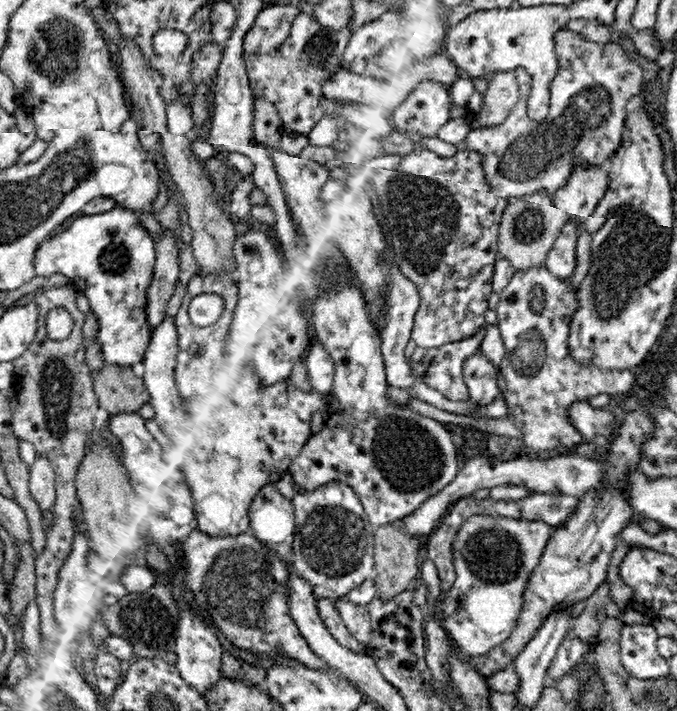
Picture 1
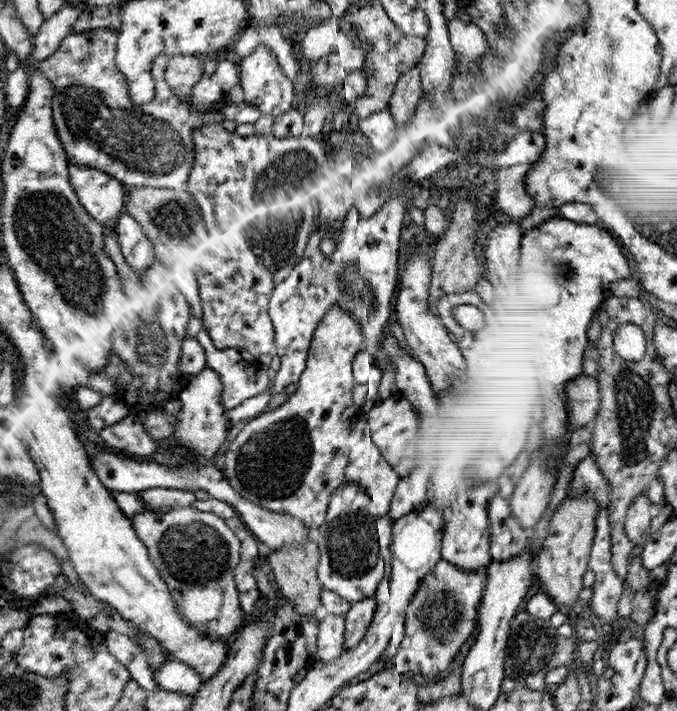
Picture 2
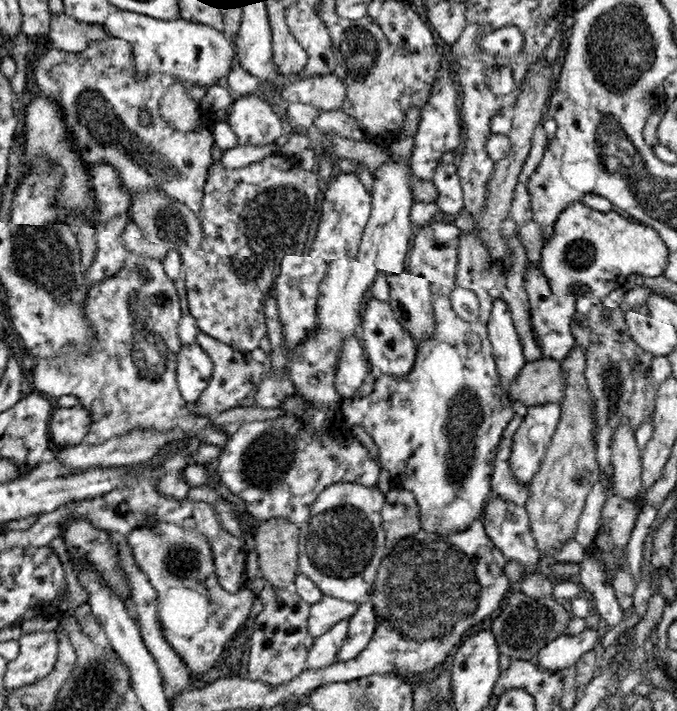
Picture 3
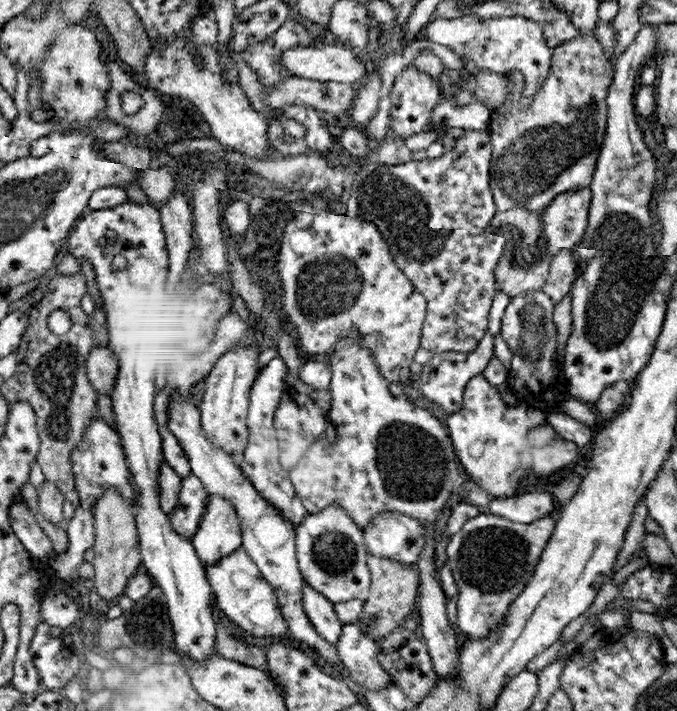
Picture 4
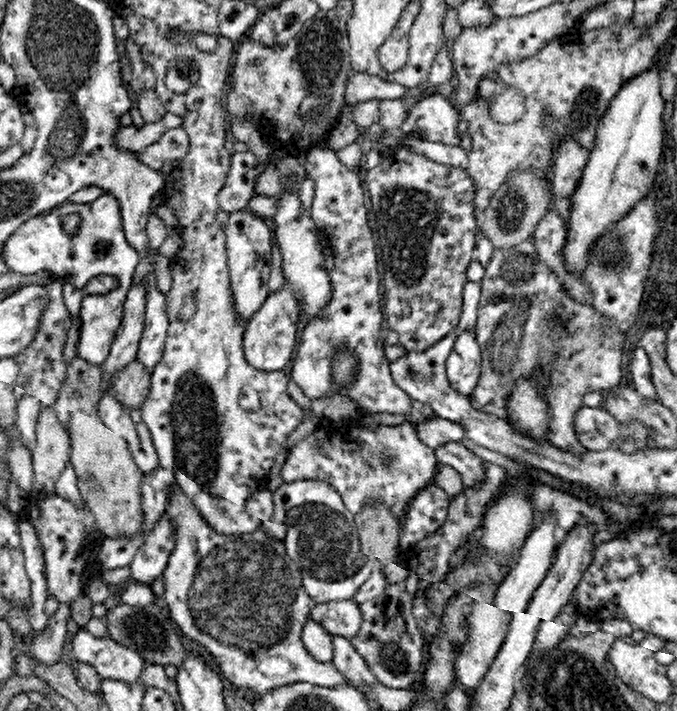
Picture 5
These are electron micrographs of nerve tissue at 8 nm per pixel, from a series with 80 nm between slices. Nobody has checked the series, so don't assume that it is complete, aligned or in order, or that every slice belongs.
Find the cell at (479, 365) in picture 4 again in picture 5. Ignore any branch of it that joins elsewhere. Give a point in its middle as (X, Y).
(622, 476)

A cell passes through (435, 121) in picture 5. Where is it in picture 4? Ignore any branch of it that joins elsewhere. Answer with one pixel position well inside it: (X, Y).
(415, 94)

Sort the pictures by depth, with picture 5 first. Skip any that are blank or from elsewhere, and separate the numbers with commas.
5, 3, 1, 2, 4

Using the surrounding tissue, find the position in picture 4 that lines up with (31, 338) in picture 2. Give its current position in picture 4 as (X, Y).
(658, 367)

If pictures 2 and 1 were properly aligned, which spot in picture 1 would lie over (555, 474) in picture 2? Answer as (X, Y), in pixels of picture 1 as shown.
(129, 458)

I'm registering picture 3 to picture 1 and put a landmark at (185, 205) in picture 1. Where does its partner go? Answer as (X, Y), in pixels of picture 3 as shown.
(508, 201)

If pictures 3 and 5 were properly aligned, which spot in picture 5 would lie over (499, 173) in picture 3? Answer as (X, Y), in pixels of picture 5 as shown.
(181, 167)

